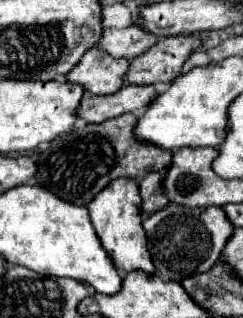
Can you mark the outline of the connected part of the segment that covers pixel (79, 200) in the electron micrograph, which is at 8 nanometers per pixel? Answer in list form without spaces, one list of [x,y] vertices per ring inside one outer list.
[[[126,113],[114,119],[108,119],[98,125],[80,125],[78,129],[52,139],[48,145],[40,145],[34,151],[36,161],[36,185],[52,191],[60,199],[74,205],[88,205],[110,181],[118,177],[140,181],[152,171],[166,171],[170,165],[170,151],[140,143],[134,139],[136,117]]]

